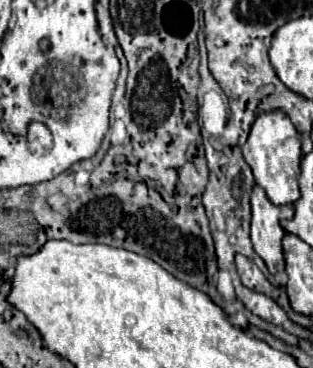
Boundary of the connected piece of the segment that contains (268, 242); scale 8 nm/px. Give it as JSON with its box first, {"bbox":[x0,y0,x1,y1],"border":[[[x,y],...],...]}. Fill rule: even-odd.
{"bbox":[252,187,286,275],"border":[[[254,187],[252,191],[252,243],[254,251],[264,259],[268,271],[274,275],[284,271],[284,255],[282,255],[282,237],[286,231],[280,225],[280,207],[270,203],[262,187]]]}

